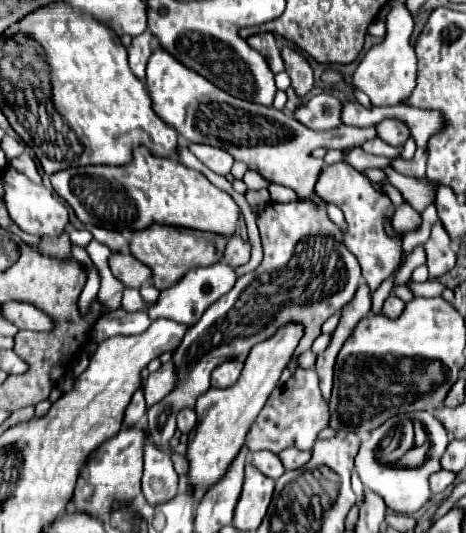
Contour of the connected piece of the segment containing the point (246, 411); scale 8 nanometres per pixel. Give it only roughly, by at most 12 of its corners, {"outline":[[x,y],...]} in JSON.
{"outline":[[301,338],[251,348],[239,380],[195,408],[185,474],[203,496],[225,478]]}

